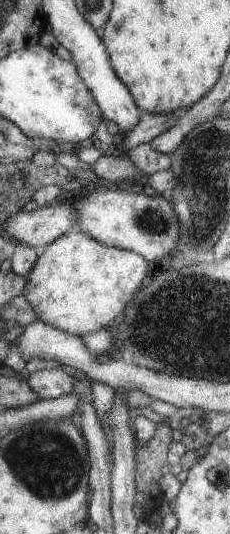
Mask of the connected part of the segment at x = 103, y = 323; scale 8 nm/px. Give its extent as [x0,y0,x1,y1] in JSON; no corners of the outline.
[23,229,150,338]

